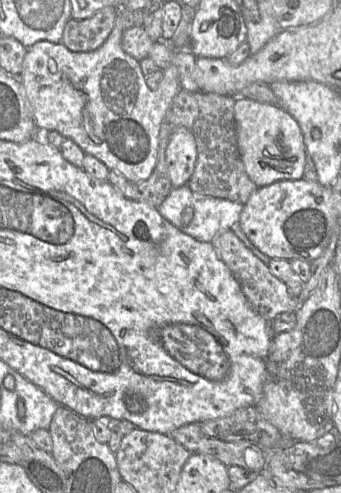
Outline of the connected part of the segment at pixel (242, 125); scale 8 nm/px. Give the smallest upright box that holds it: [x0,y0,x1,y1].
[234,98,307,187]

